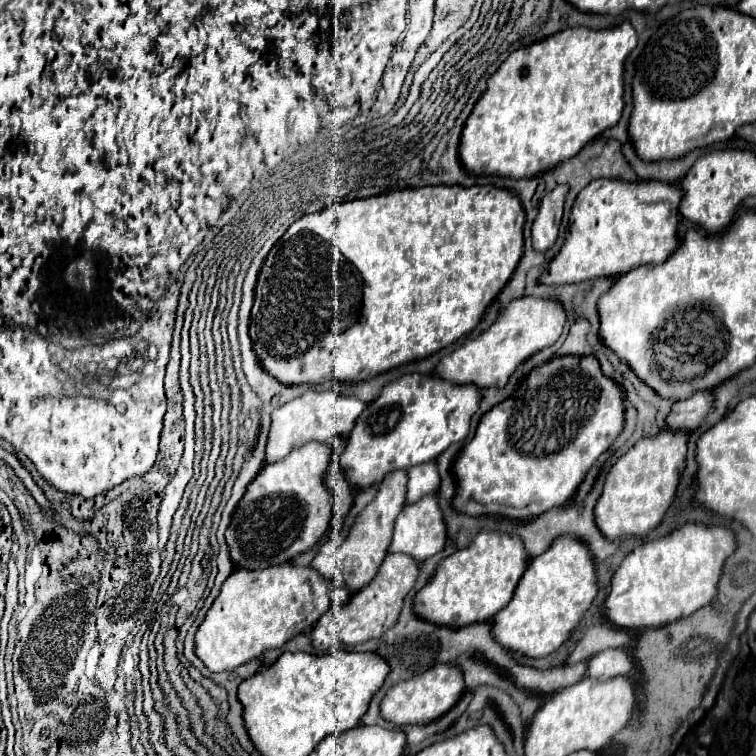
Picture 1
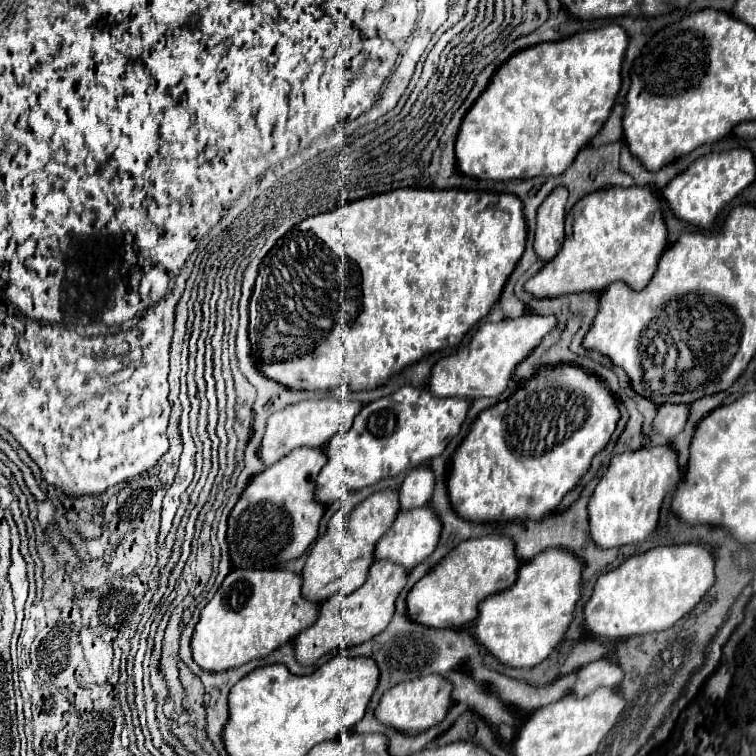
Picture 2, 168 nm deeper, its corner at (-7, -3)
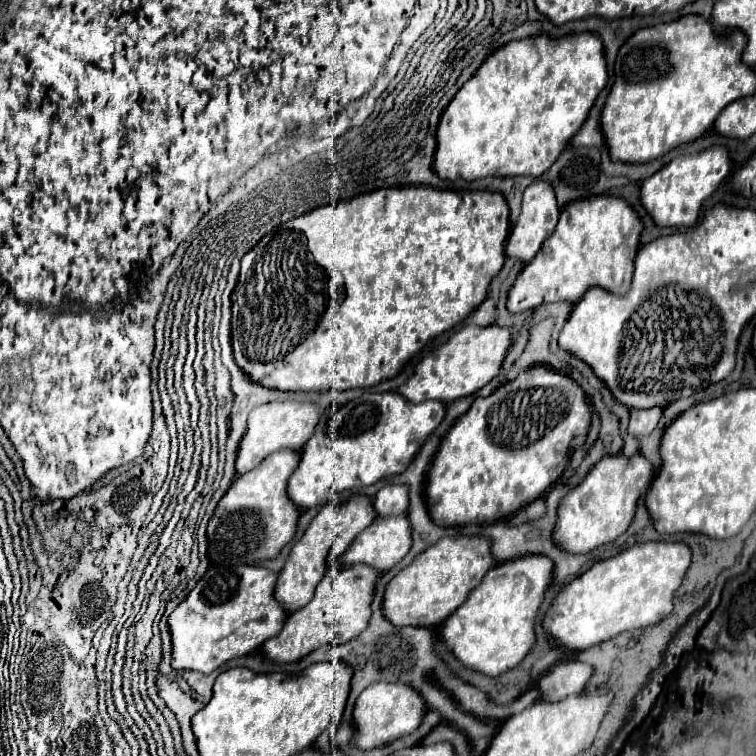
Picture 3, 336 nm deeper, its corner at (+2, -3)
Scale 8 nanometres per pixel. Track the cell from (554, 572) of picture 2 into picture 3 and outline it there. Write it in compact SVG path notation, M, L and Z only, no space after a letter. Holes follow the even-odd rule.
M526 555L492 567L478 589L442 623L442 637L470 669L496 677L514 669L536 645L534 621L552 583L554 563L546 555Z

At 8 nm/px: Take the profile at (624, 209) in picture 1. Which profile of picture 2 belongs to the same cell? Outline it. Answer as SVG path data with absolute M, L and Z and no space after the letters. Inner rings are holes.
M649 187L601 189L589 193L567 215L567 239L559 253L545 263L523 287L533 297L559 297L569 293L601 293L613 281L625 281L641 291L651 281L655 265L667 247L667 227L657 197Z

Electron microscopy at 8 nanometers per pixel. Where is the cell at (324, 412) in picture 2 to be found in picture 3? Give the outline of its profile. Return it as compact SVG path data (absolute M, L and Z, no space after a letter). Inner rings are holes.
M284 401L284 403L266 403L256 407L248 417L248 431L240 441L236 471L238 475L252 471L266 459L270 453L278 449L296 449L300 451L302 445L314 435L318 421L322 419L322 409L316 403L300 403L300 401Z

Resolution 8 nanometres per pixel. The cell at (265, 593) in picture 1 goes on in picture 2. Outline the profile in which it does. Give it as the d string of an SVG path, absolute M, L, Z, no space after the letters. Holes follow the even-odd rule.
M233 569L213 599L203 607L191 637L191 651L205 671L227 671L253 659L267 657L277 647L293 641L319 615L319 605L301 595L303 579L283 569Z

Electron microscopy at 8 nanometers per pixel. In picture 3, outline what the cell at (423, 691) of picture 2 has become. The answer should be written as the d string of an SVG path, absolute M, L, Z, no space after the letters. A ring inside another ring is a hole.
M374 683L366 687L356 699L354 707L354 725L356 735L354 743L360 749L372 749L378 745L388 745L390 741L410 735L422 723L426 713L426 701L418 689L406 683Z

